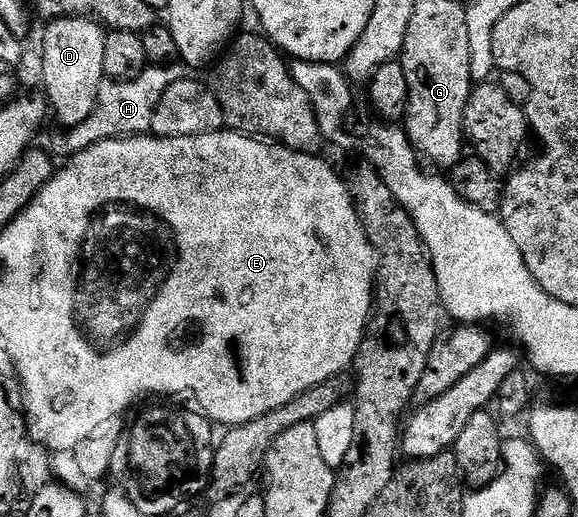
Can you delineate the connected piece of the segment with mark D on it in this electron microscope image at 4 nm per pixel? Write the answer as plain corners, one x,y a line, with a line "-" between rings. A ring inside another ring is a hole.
65,16
53,19
49,23
46,35
42,38
42,78
47,101
53,117
54,114
64,128
78,128
78,125
87,123
97,104
100,86
106,79
103,72
104,50
107,31
95,19
89,16

